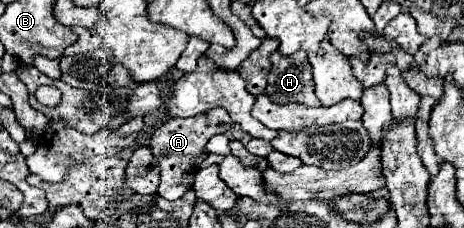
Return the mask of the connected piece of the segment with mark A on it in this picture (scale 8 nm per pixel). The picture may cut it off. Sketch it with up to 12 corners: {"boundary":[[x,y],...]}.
{"boundary":[[221,107],[169,119],[151,137],[157,195],[189,191],[207,141],[231,129]]}

